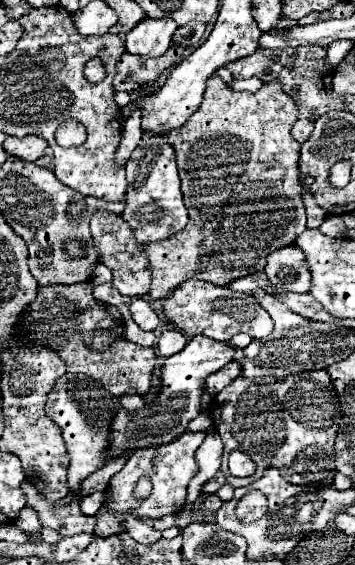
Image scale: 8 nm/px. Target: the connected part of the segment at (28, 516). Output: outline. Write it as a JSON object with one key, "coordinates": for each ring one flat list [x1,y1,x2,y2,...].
{"coordinates":[[24,506,22,508,22,514,20,514,20,520,16,520,16,526,24,532,30,534,30,542,36,542,38,540,38,532,42,528,38,516,36,516,36,510,30,508,30,506]]}

